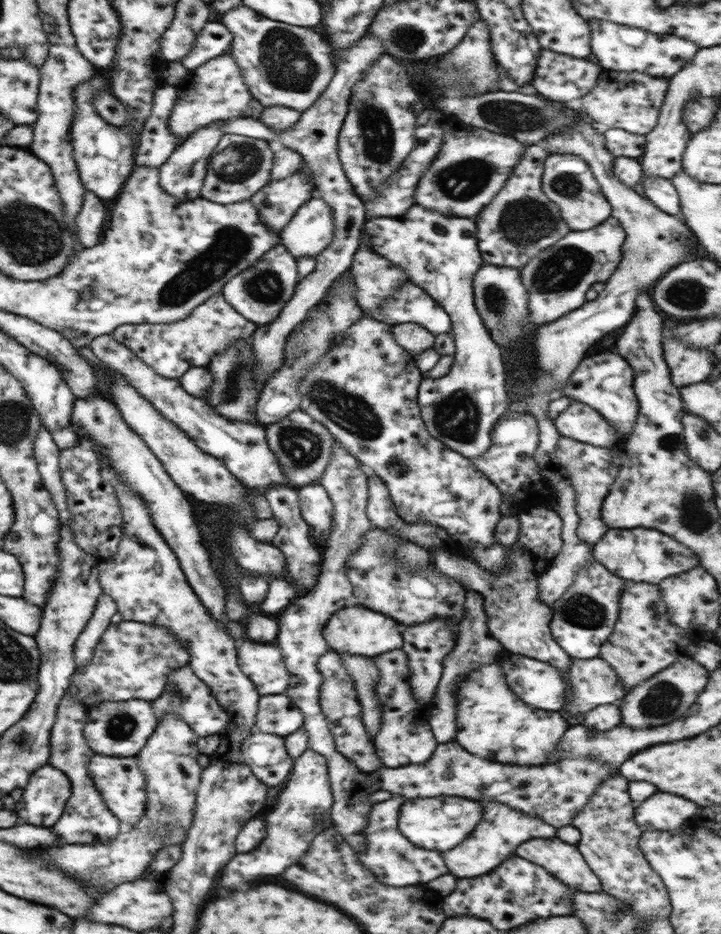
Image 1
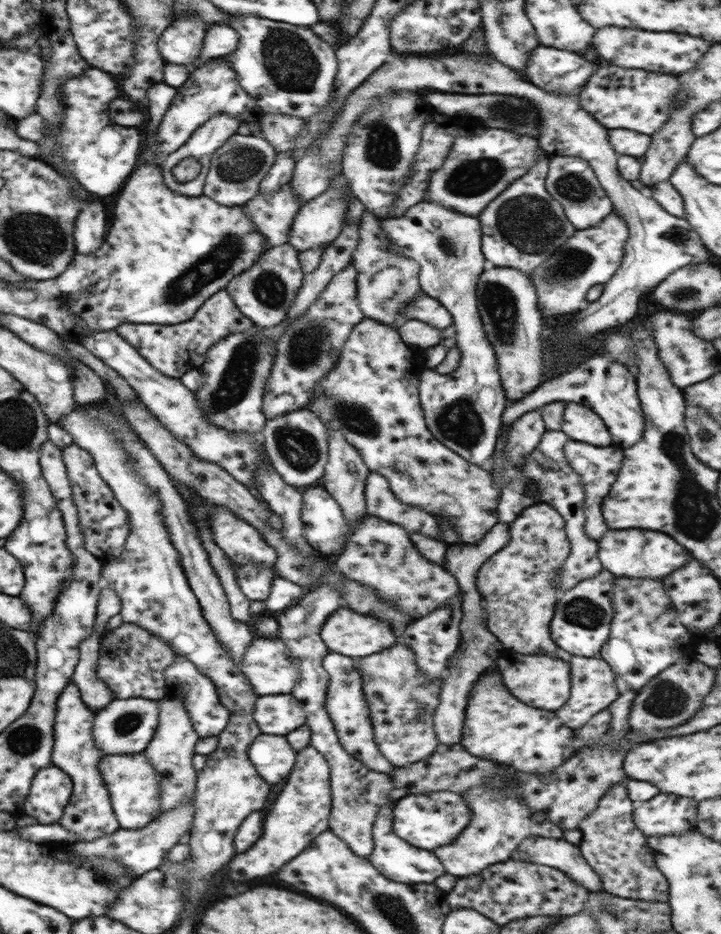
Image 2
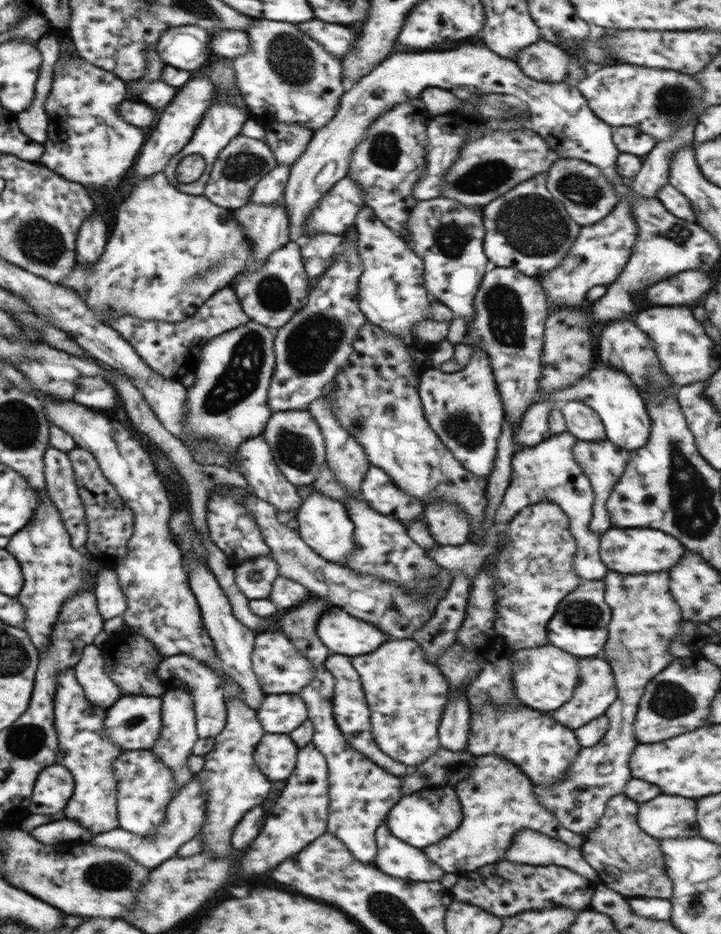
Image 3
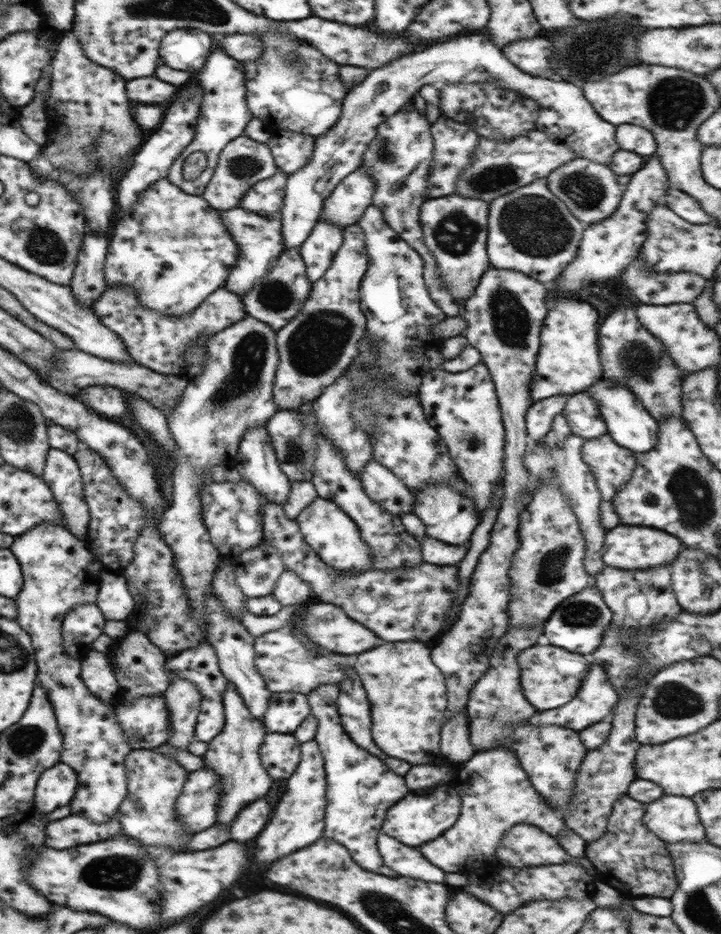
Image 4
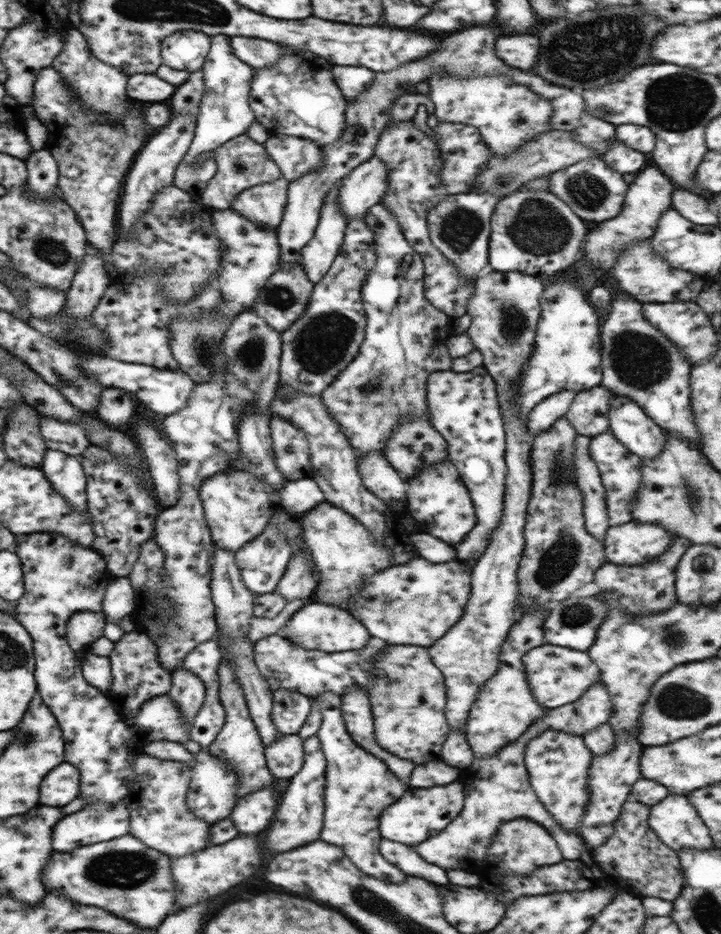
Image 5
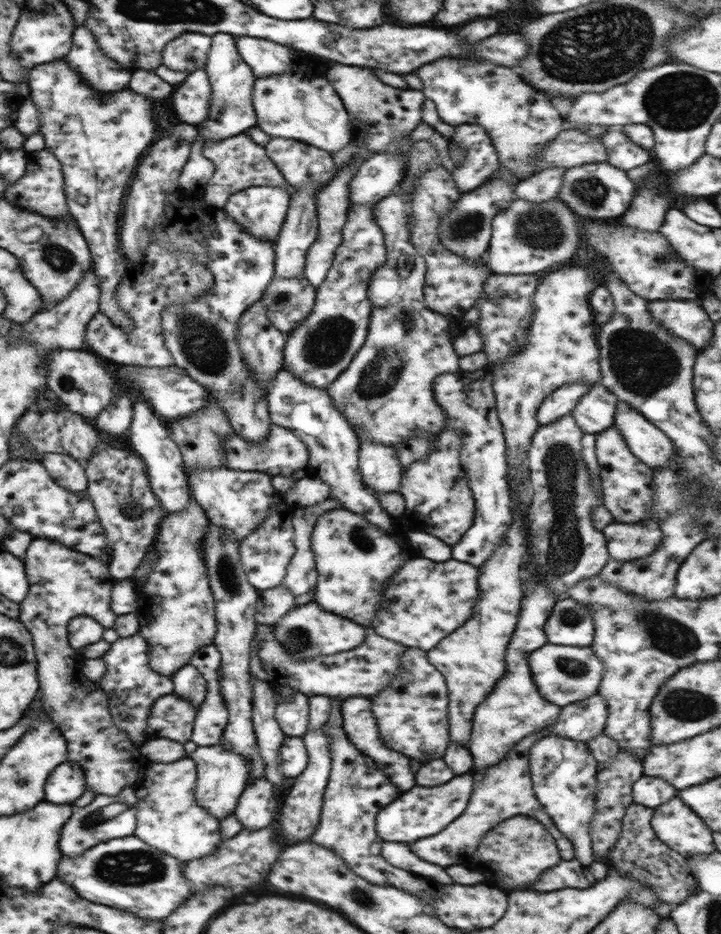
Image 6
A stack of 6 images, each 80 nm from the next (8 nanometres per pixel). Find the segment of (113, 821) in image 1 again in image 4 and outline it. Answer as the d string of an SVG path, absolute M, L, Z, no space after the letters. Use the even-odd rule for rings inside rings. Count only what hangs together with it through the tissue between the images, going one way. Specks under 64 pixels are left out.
M44 523L26 534L14 537L9 549L14 553L22 567L23 587L16 596L18 614L15 621L23 628L36 648L38 662L38 682L46 688L48 698L53 706L57 725L62 733L63 745L61 762L71 766L78 776L79 785L70 801L71 814L83 814L96 824L108 822L117 814L118 808L127 793L127 772L124 766L125 756L132 750L122 732L122 727L115 717L114 704L106 704L96 698L82 682L80 659L70 658L64 652L62 642L62 618L67 610L76 605L95 603L101 584L101 574L106 570L103 564L88 550L86 541L76 539L62 525Z

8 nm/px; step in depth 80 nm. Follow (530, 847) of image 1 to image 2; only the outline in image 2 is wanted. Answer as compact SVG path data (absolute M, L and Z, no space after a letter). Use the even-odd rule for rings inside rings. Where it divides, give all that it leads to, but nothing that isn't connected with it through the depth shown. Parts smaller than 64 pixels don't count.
M529 836L519 843L513 858L516 861L552 866L591 893L601 891L601 879L586 862L579 845L570 844L563 838Z

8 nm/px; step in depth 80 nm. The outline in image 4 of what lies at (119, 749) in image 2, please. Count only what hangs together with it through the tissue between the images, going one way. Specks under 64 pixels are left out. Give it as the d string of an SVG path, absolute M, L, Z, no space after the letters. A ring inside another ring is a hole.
M162 695L138 697L136 701L114 707L116 720L130 748L154 749L167 742L172 728Z

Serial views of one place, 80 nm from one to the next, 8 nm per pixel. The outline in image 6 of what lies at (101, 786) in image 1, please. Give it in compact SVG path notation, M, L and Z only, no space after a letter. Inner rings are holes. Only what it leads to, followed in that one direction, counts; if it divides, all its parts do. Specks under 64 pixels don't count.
M191 756L169 763L157 763L141 759L138 782L136 828L134 836L150 846L188 862L212 854L224 838L220 819L198 806L195 801L196 765Z

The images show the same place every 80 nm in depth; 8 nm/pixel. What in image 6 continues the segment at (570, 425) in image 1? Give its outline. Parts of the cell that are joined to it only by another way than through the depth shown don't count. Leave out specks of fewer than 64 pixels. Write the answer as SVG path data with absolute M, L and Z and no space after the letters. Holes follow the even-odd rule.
M602 384L592 385L570 416L585 434L598 435L614 426L618 398Z

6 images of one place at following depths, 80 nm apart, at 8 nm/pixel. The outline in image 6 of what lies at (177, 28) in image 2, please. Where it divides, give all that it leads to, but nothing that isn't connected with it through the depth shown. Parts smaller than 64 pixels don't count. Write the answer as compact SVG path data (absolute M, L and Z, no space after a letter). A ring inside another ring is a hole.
M182 33L173 38L162 52L162 64L170 70L202 75L211 48L211 37L200 33Z

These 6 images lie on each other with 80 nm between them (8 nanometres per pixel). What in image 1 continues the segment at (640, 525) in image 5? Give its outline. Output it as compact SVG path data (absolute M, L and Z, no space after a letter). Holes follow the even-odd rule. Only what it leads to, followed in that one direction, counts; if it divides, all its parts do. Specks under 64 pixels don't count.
M646 528L609 529L604 537L593 546L593 558L602 566L605 566L612 574L626 581L648 582L650 584L659 584L660 580L682 574L682 572L692 570L700 564L699 558L694 554L694 551L686 545L676 542L674 538L666 536L662 532Z

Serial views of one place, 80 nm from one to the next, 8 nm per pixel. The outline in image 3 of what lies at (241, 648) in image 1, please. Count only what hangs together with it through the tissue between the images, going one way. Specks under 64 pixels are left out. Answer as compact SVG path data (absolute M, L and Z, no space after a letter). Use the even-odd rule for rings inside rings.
M274 628L255 636L251 658L252 670L261 689L267 694L296 694L303 686L314 680L313 664L300 654L280 628Z

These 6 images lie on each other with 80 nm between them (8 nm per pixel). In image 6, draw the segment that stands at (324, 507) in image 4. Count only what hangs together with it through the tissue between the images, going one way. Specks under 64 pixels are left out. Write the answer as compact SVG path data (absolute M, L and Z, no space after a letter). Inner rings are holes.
M336 509L321 514L310 538L318 571L314 600L324 610L373 628L373 618L383 604L383 590L408 559L416 558L413 548L405 548L403 535L380 531L361 514Z

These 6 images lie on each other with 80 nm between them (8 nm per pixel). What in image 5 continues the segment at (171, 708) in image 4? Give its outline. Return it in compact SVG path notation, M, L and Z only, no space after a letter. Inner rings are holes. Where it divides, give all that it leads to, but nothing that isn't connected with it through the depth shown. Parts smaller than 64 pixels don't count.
M180 667L171 674L171 687L167 695L181 710L183 720L191 726L205 699L204 683L192 672Z

